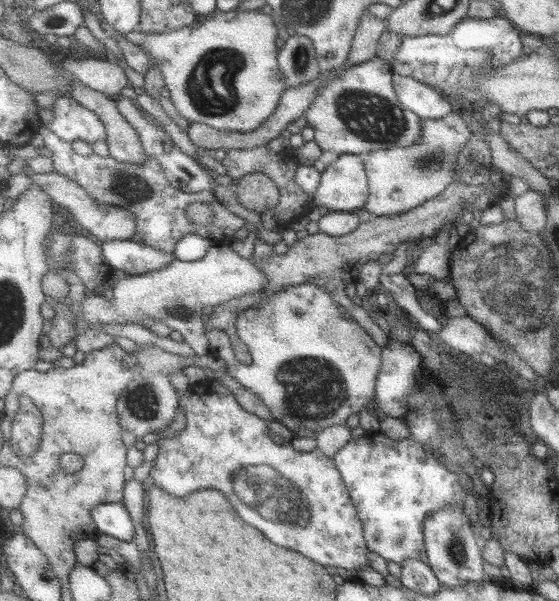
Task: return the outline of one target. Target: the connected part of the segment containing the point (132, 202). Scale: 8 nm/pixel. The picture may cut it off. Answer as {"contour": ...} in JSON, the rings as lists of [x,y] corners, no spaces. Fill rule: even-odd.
{"contour":[[[43,127],[40,135],[44,139],[44,145],[53,153],[53,168],[55,172],[66,175],[72,180],[78,181],[94,200],[100,204],[114,204],[120,208],[126,208],[134,212],[138,218],[139,234],[143,242],[164,252],[174,253],[177,242],[190,233],[200,234],[218,243],[222,240],[234,240],[234,234],[244,228],[246,221],[233,214],[216,198],[212,190],[202,192],[184,192],[170,184],[160,162],[154,157],[148,156],[145,164],[130,164],[116,160],[112,155],[102,156],[94,152],[91,155],[82,156],[74,152],[72,144],[62,140],[49,127]],[[194,202],[210,204],[214,210],[214,221],[208,225],[198,225],[188,217],[188,208]]]}

